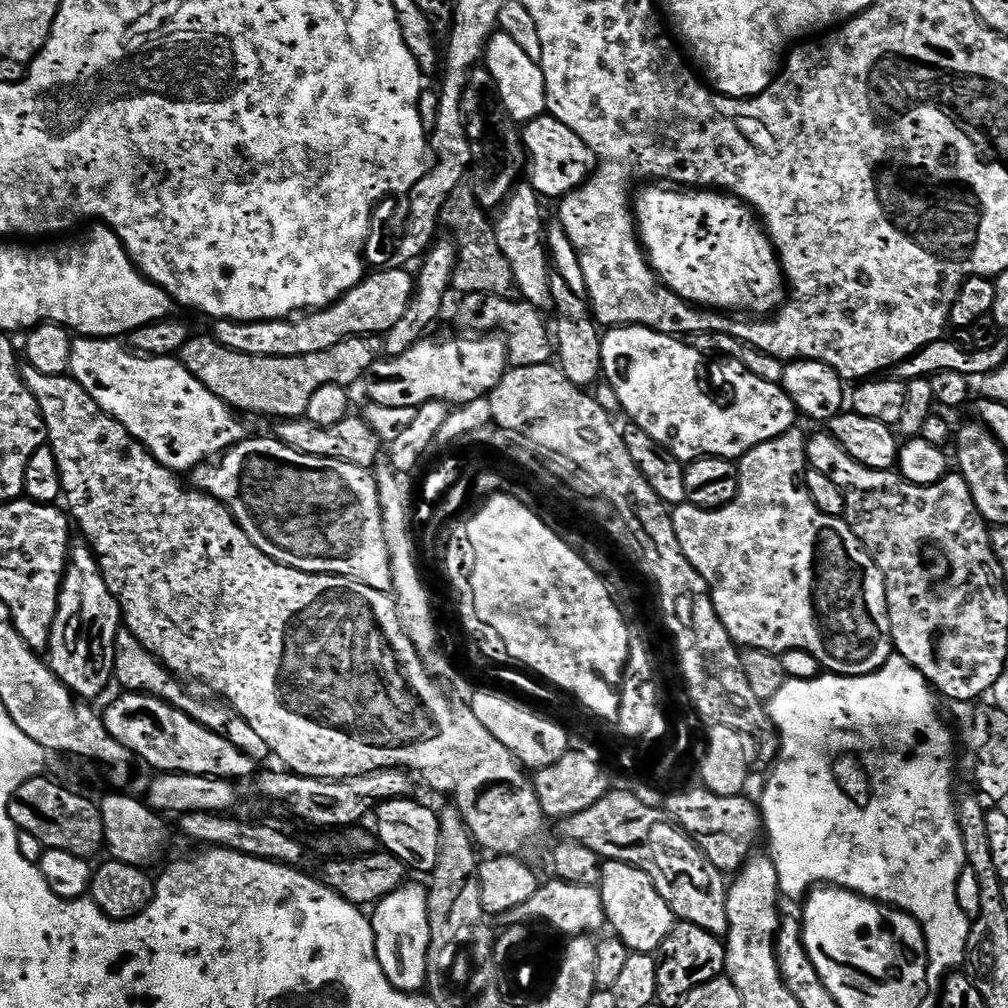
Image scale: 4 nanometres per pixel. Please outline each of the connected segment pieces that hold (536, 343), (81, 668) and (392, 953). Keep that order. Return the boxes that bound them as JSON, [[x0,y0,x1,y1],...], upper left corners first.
[[456,294,554,367],[46,542,122,700],[370,882,433,994]]

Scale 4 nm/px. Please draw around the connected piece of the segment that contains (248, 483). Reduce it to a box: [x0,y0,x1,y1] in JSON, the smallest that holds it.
[190,438,389,579]

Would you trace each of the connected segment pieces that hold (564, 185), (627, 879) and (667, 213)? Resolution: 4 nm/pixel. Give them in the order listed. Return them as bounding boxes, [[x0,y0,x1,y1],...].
[[522,114,598,198],[598,860,674,953],[634,186,786,318]]

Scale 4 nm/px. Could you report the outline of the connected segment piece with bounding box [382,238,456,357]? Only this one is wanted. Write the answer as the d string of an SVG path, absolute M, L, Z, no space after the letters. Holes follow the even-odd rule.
M451 238L437 239L432 247L428 249L419 265L420 273L414 276L414 287L412 289L412 300L408 303L406 314L394 322L390 331L383 333L382 352L385 357L406 354L410 346L414 346L419 340L425 339L432 328L432 323L440 316L444 308L444 299L452 288L452 275L456 269L456 242ZM424 264L424 265L423 265Z

